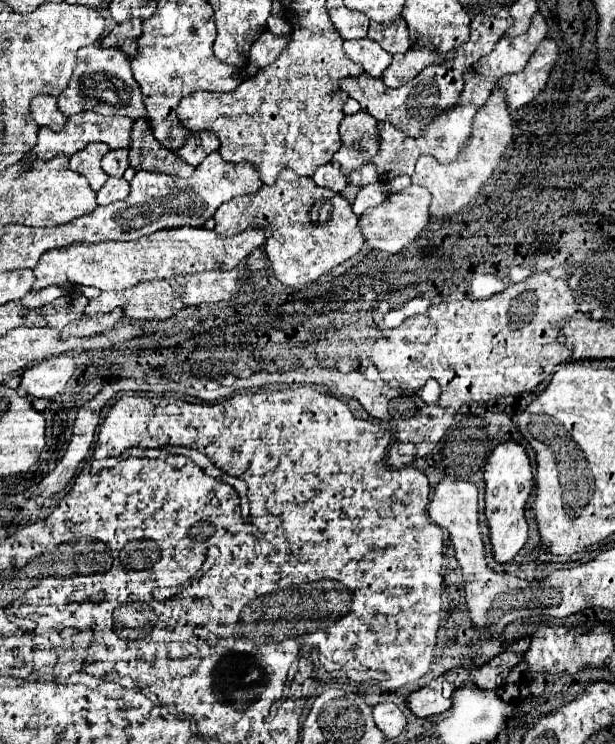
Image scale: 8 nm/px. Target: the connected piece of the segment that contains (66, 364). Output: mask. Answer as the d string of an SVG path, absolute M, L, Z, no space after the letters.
M57 355L53 359L45 359L43 363L37 363L29 371L25 371L21 375L19 387L31 397L49 399L63 391L63 387L71 379L73 371L75 371L73 357Z

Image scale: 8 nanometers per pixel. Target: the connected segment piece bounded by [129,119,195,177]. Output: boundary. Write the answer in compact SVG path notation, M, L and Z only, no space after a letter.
M143 119L133 123L133 143L129 149L129 165L135 171L167 173L175 177L191 177L195 171L193 165L181 163L181 159L177 159L173 151L161 147Z

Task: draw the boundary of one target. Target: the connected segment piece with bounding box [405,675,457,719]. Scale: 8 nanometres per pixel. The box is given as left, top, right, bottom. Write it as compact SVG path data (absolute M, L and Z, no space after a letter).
M445 675L437 677L427 687L421 687L419 691L411 693L405 703L407 703L409 711L419 719L425 719L425 717L431 717L431 715L439 715L439 713L443 713L443 711L447 711L451 707L451 699L447 697L445 687L453 687L455 689L455 685L457 683L453 683L451 677L449 679Z

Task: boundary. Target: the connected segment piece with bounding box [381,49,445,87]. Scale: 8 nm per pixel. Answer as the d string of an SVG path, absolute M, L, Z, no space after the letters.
M409 49L403 55L393 55L381 79L385 81L387 87L401 87L413 77L417 77L423 69L427 69L429 65L441 63L443 59L445 59L443 53L437 53L431 49Z

